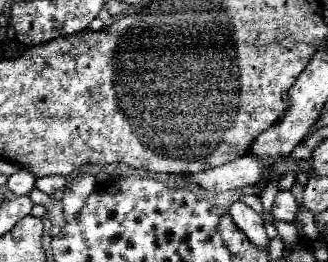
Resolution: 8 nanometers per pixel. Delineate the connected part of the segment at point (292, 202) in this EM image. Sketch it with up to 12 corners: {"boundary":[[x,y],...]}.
{"boundary":[[292,190],[280,192],[272,206],[276,220],[294,222],[298,204]]}

